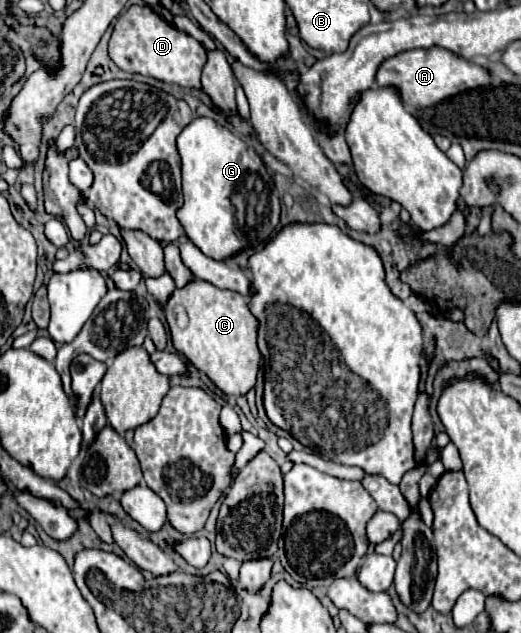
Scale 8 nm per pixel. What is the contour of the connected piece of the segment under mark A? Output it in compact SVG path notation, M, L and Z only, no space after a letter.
M429 47L429 49L403 51L395 57L385 59L377 71L377 83L381 87L387 87L387 85L397 87L405 107L409 111L415 112L419 109L431 107L435 103L447 99L447 97L457 95L457 93L477 89L481 85L489 85L491 73L477 63L461 59L453 51L447 51L441 47Z

